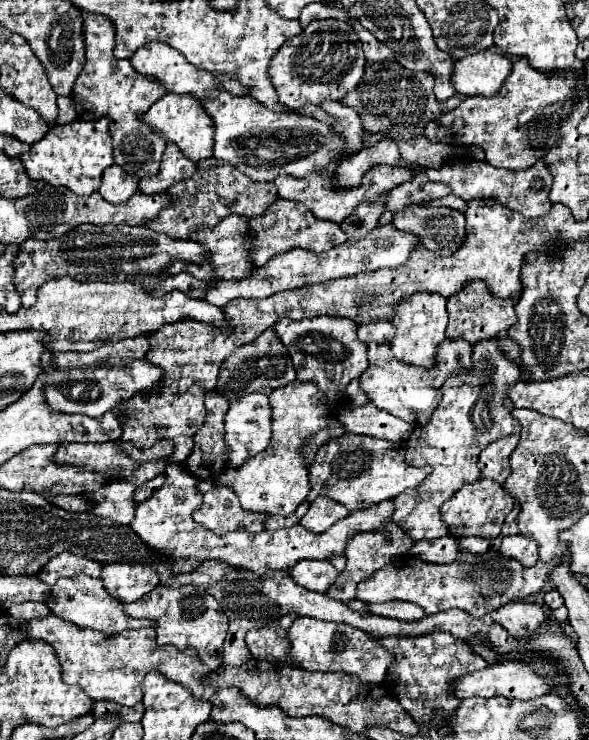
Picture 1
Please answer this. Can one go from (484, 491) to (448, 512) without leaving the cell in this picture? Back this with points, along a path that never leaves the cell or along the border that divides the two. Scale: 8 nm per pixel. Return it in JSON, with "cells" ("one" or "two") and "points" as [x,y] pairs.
{"cells":"one","points":[[465,499]]}

